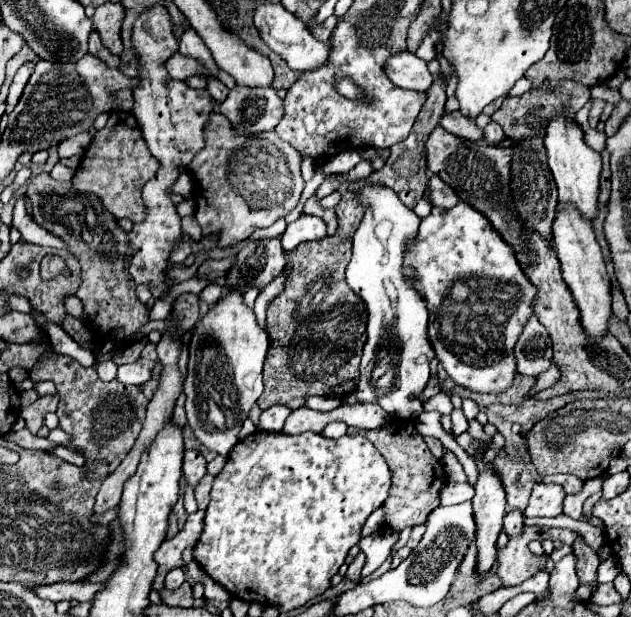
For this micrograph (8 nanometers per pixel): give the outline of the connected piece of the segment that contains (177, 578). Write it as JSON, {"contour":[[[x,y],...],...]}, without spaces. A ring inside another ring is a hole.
{"contour":[[[174,568],[168,572],[165,579],[168,579],[168,589],[175,590],[184,583],[185,574],[182,568]]]}

